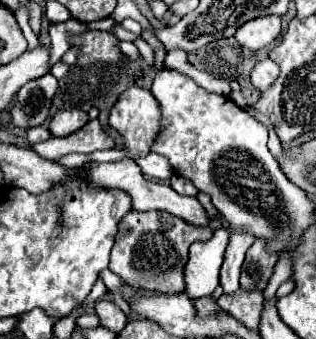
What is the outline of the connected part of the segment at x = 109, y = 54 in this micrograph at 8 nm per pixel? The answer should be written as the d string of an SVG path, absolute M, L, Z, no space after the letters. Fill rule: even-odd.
M85 31L79 35L71 35L71 47L79 49L77 63L79 67L91 63L109 63L115 65L123 59L119 51L119 39L111 31Z

